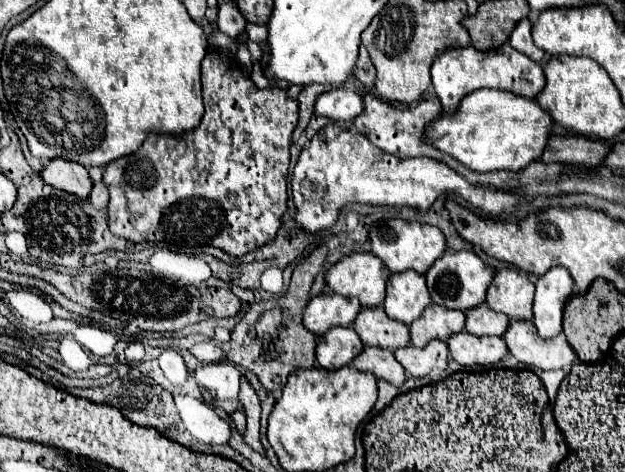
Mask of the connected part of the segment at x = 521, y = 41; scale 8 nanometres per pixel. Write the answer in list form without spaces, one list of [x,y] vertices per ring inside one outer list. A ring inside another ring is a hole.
[[[523,19],[523,21],[517,23],[515,31],[513,31],[511,37],[509,37],[509,45],[511,45],[513,49],[521,51],[523,55],[527,55],[529,59],[537,61],[537,63],[543,61],[543,57],[545,57],[545,53],[543,53],[539,47],[535,47],[535,43],[533,43],[533,39],[531,39],[531,21],[529,21],[529,19]]]

